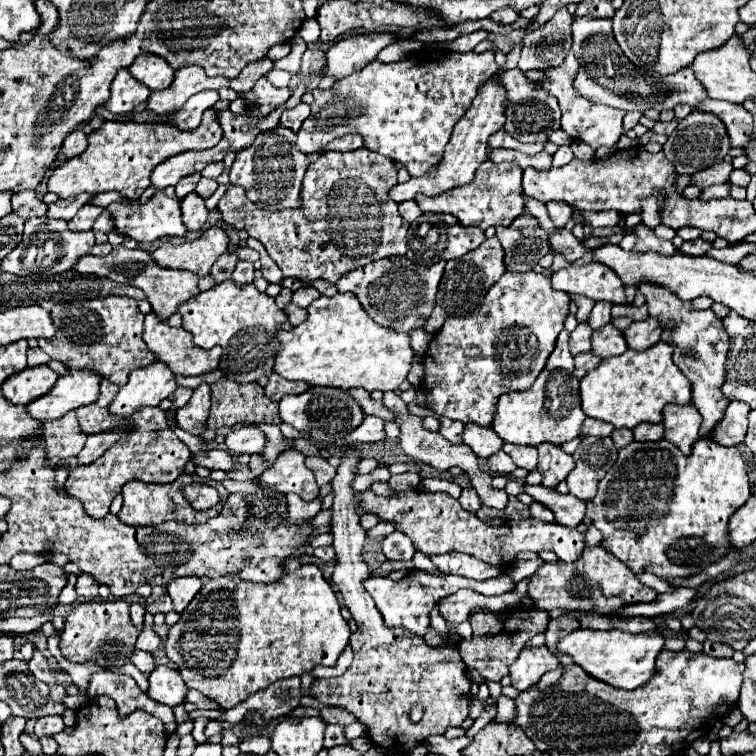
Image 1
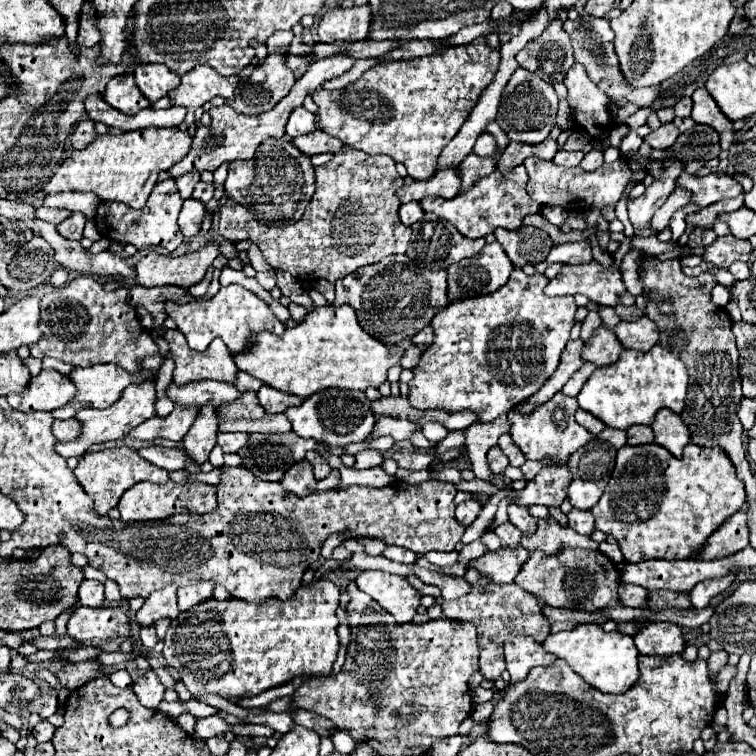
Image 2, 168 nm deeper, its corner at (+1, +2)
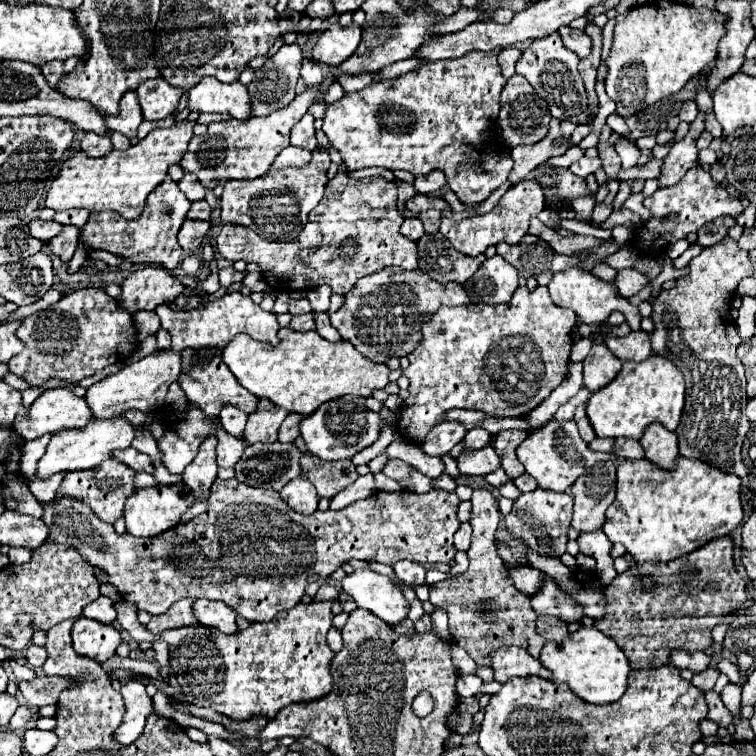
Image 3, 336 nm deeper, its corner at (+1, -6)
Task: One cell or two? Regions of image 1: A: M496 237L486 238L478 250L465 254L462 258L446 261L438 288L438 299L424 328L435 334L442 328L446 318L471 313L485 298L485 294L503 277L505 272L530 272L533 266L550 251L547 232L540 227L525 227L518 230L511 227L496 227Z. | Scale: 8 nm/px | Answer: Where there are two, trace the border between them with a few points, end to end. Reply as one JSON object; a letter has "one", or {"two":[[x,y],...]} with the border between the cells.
{"A":{"two":[[496,237],[501,244],[504,265],[507,270]]}}

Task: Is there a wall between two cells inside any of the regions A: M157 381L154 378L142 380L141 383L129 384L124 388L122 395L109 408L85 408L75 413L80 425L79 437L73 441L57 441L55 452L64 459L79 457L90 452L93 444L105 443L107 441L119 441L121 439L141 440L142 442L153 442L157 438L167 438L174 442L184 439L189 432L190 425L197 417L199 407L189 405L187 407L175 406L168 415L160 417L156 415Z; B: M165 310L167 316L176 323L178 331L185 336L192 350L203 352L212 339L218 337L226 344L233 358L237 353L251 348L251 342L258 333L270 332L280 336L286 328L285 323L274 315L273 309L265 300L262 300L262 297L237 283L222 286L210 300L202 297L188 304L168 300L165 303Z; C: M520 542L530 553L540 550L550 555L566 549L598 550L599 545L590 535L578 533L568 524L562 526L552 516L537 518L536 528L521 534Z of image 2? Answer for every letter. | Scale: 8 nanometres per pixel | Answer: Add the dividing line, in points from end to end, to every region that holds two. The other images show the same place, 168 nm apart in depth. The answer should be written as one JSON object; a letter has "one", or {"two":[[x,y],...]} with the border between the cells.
{"A":{"two":[[155,415],[135,426],[125,438]]},"B":"one","C":"one"}

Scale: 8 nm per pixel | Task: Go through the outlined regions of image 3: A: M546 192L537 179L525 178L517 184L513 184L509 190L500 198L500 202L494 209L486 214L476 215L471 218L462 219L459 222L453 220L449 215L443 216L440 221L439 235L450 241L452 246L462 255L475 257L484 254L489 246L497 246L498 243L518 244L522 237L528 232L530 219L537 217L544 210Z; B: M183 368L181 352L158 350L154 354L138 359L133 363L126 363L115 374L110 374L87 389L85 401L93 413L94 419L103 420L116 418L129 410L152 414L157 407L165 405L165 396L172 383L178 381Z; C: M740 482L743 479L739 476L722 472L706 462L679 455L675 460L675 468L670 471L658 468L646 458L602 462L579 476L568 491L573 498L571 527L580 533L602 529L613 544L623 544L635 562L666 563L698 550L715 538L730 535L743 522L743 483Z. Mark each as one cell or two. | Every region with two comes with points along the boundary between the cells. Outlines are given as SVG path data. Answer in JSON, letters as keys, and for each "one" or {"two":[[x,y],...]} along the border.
{"A":"one","B":"one","C":{"two":[[617,462],[614,498],[605,509],[604,522],[601,528]]}}

